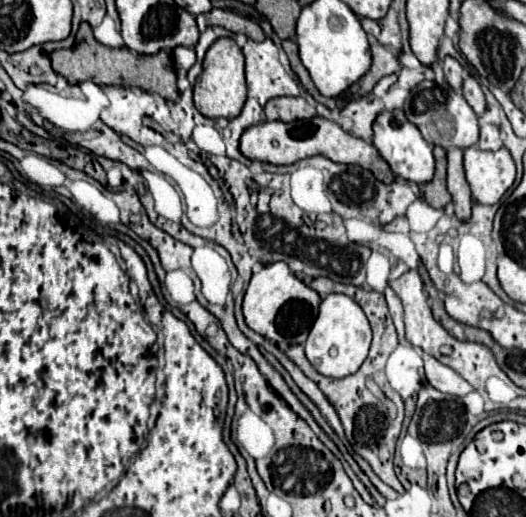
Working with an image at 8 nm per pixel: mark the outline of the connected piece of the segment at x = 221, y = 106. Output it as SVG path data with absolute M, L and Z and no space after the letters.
M232 37L218 39L204 57L204 71L200 75L200 103L198 111L204 117L234 119L246 103L246 81L244 81L244 55Z

